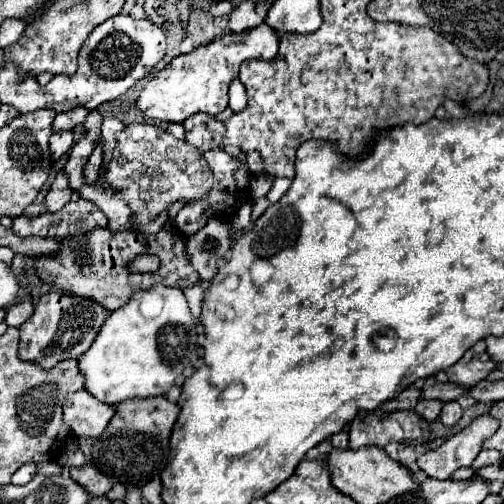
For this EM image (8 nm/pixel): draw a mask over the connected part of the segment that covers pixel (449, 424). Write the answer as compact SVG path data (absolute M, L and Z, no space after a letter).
M449 402L449 404L443 406L439 420L441 420L441 424L445 428L453 428L461 420L461 414L463 414L463 410L461 410L459 402Z

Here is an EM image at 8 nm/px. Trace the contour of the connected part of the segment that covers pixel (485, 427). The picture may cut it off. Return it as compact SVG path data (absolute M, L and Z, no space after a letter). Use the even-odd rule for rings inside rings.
M483 414L455 436L449 436L445 444L441 444L439 448L419 456L417 464L427 476L445 480L455 470L463 466L471 466L477 454L483 450L483 442L491 438L497 432L497 428L499 428L497 418Z

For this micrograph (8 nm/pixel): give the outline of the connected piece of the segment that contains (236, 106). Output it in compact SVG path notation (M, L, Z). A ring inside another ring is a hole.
M235 78L229 86L229 108L233 112L241 112L241 108L245 108L247 104L247 96L245 96L245 88L243 84Z

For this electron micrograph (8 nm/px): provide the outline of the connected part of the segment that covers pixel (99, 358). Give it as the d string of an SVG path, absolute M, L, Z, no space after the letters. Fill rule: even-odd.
M153 286L149 290L139 290L137 294L133 294L133 298L125 306L109 314L109 318L105 320L105 326L101 326L97 338L93 340L93 346L77 360L79 370L85 378L85 390L105 404L119 404L125 398L149 398L149 396L167 394L167 390L177 380L177 370L169 360L165 360L159 338L171 336L171 328L191 330L195 326L197 326L197 320L191 316L181 288Z

